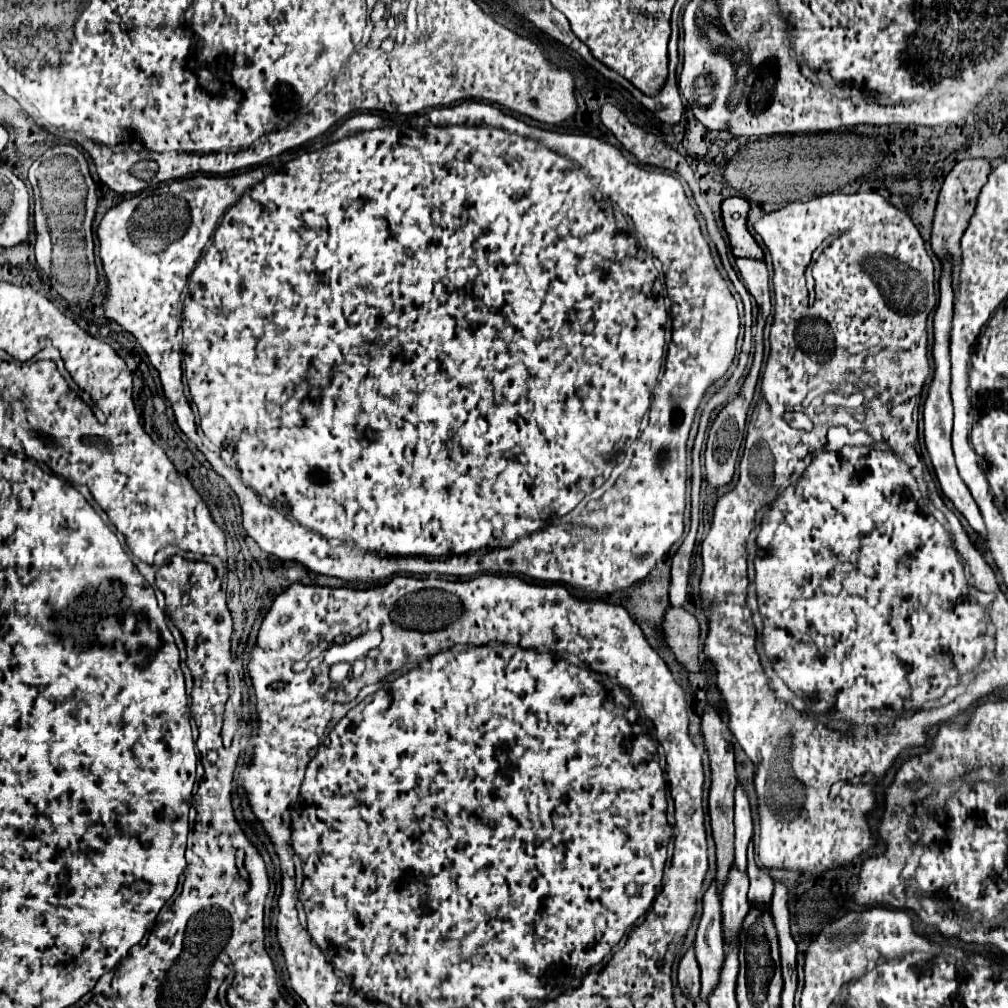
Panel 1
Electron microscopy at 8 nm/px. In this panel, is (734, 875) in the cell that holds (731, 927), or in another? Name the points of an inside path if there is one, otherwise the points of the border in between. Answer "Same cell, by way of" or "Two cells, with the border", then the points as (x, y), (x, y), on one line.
Same cell, by way of (733, 901)

